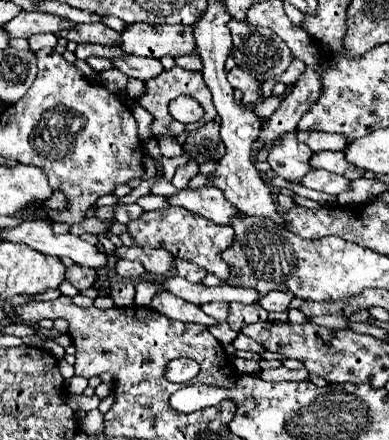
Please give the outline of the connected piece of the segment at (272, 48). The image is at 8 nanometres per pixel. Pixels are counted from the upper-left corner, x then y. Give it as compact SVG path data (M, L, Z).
M230 20L228 30L234 42L234 60L242 70L248 70L256 78L266 76L266 80L270 80L288 68L290 50L272 30L238 20Z

